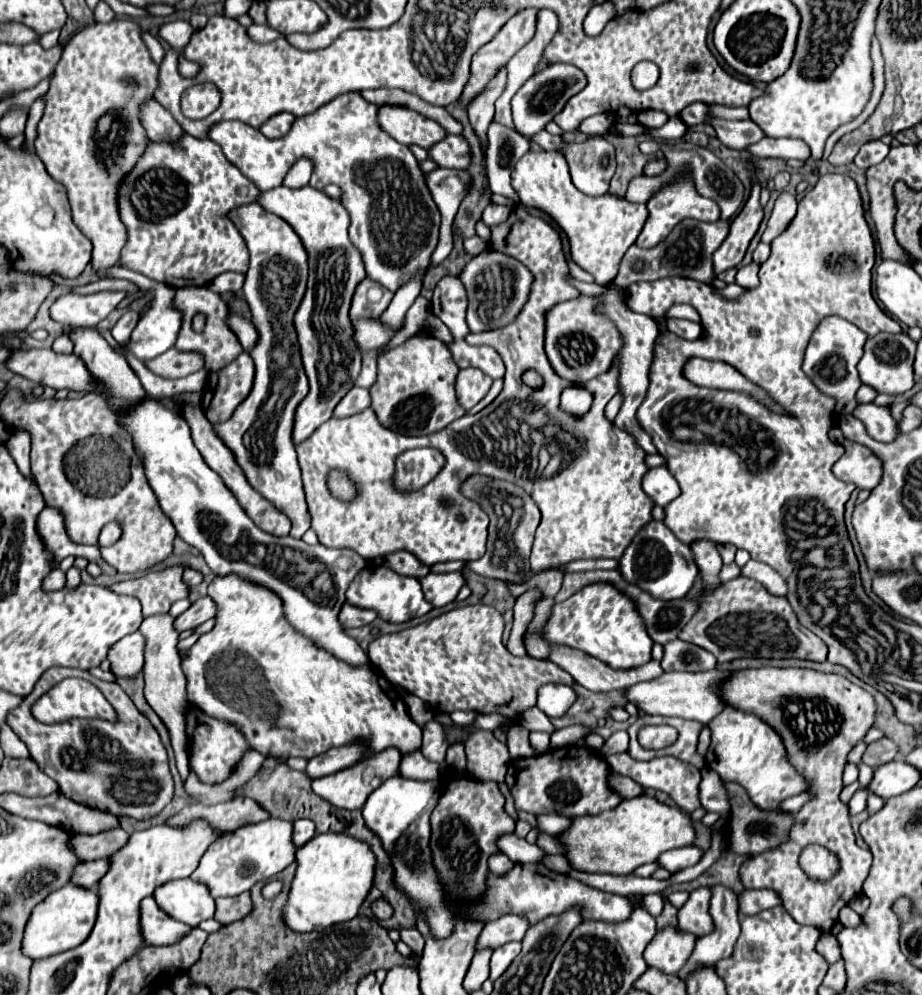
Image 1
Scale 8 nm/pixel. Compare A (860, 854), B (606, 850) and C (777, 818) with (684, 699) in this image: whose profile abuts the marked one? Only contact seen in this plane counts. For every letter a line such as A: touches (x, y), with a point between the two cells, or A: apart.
A: touches (720, 697)
B: apart
C: apart

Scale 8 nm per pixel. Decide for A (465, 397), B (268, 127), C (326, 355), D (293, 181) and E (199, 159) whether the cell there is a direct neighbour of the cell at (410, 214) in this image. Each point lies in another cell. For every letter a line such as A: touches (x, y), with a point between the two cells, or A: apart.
A: apart
B: touches (278, 137)
C: touches (350, 239)
D: touches (296, 162)
E: touches (234, 164)

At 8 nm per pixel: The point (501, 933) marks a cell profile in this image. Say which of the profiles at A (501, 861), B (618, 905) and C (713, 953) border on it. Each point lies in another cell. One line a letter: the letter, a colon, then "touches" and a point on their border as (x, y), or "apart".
A: apart
B: touches (510, 913)
C: apart

